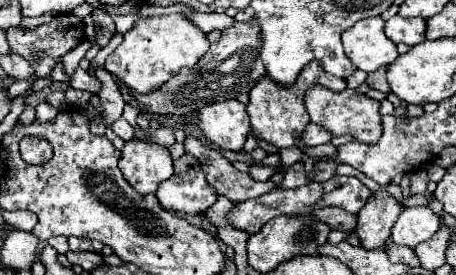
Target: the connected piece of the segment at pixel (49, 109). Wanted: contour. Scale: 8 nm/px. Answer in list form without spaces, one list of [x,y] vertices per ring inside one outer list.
[[[41,102],[37,104],[37,120],[39,122],[47,122],[47,120],[53,120],[55,118],[55,108],[47,102]]]

